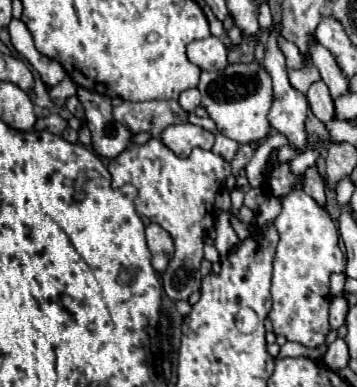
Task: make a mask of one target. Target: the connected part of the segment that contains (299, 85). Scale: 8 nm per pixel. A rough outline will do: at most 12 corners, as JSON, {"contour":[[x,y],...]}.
{"contour":[[306,63],[306,71],[288,71],[290,85],[306,93],[318,79],[318,69]]}

